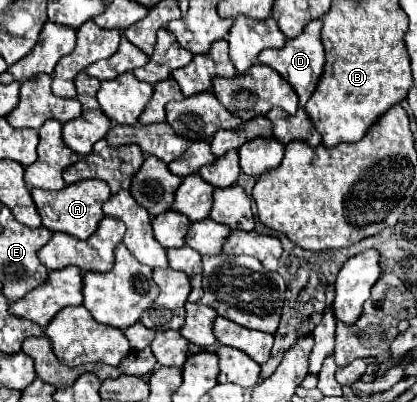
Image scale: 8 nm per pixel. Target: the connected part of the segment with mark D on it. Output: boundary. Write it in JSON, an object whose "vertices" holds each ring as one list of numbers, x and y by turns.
{"vertices":[[321,20,309,22,305,26,305,30,297,38,287,40,283,48,263,50,259,54,259,64,271,66,273,70,277,70,293,86,293,90,299,96,299,106,305,106,311,92,315,90,315,86,321,78,321,72,323,72,323,62,325,62,325,52,323,52,323,44,321,44]]}

